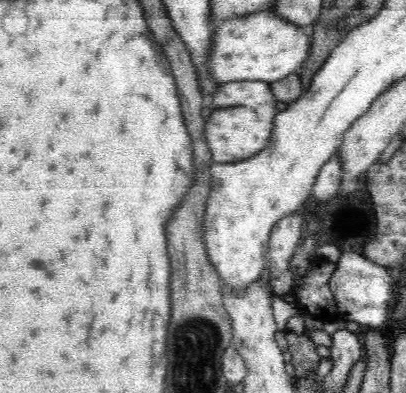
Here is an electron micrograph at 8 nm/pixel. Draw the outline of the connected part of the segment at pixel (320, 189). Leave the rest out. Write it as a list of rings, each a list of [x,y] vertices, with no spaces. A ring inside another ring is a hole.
[[[335,154],[320,168],[311,195],[318,204],[330,204],[339,196],[340,182],[342,182],[342,161],[340,155]]]

